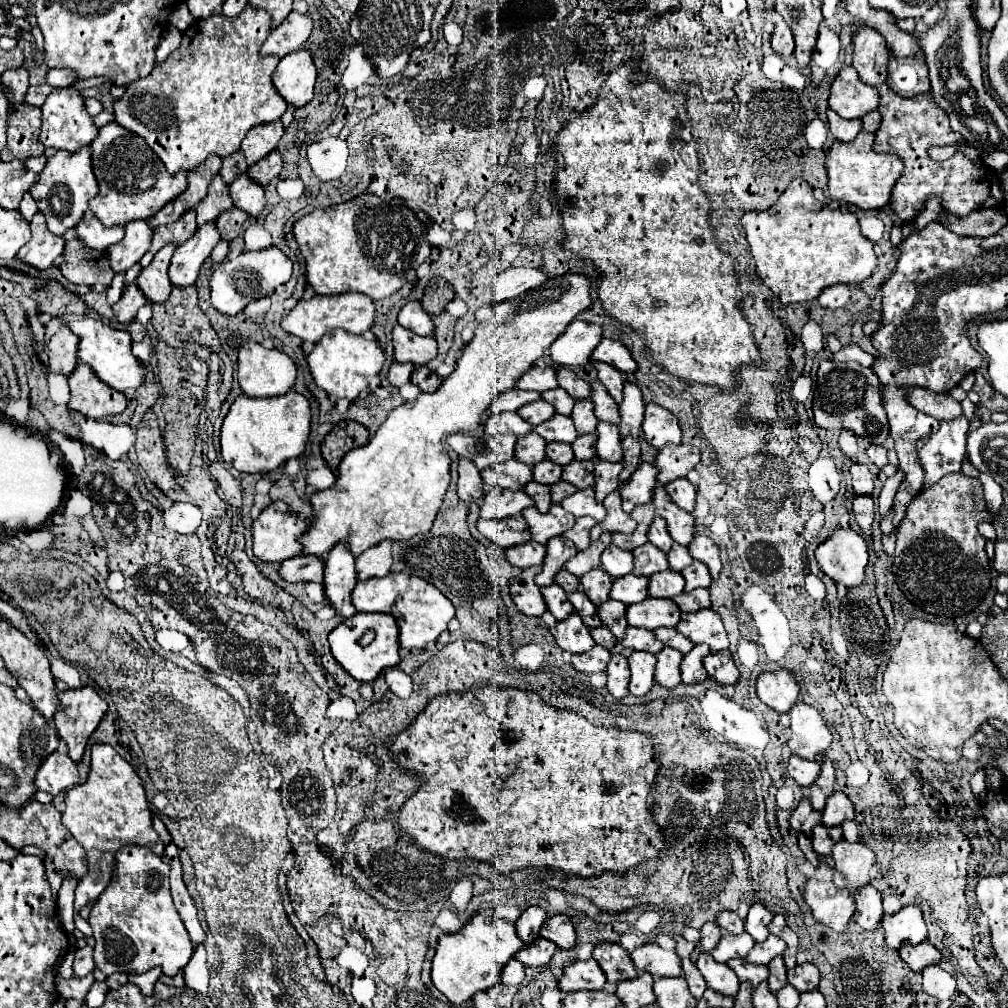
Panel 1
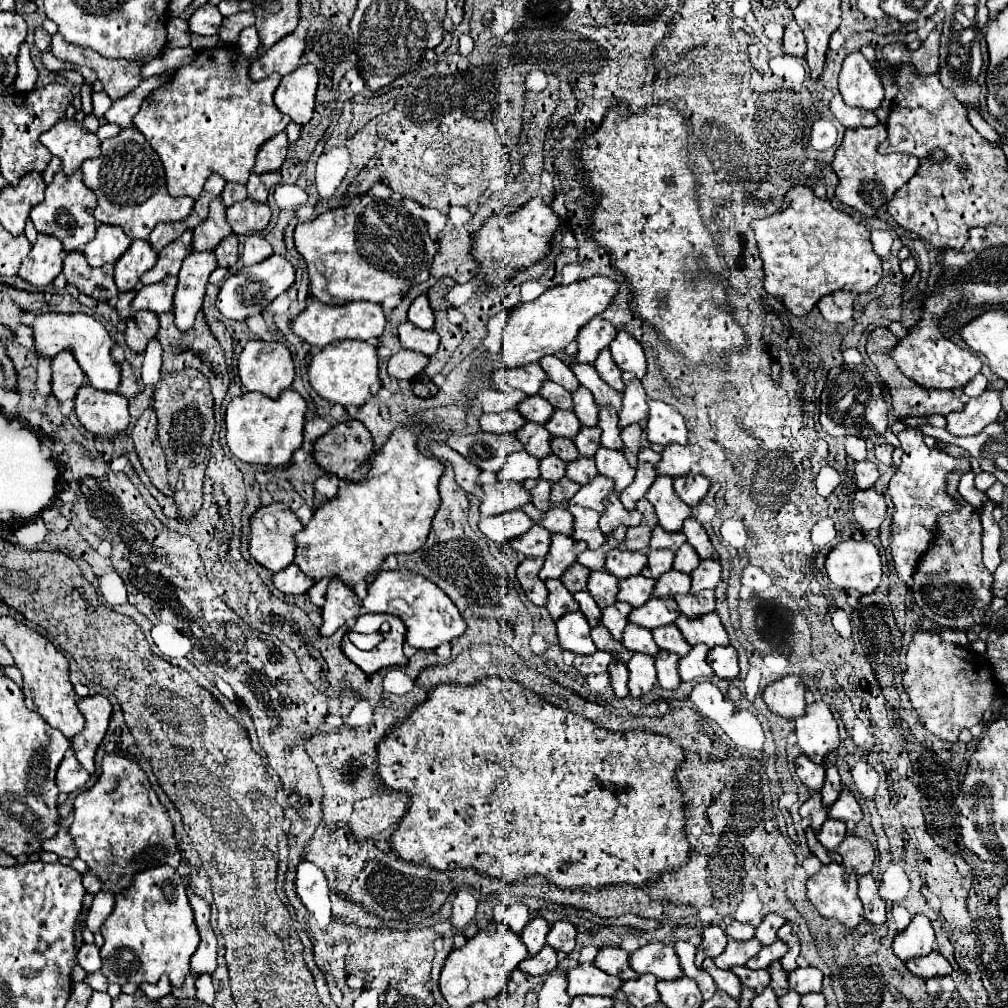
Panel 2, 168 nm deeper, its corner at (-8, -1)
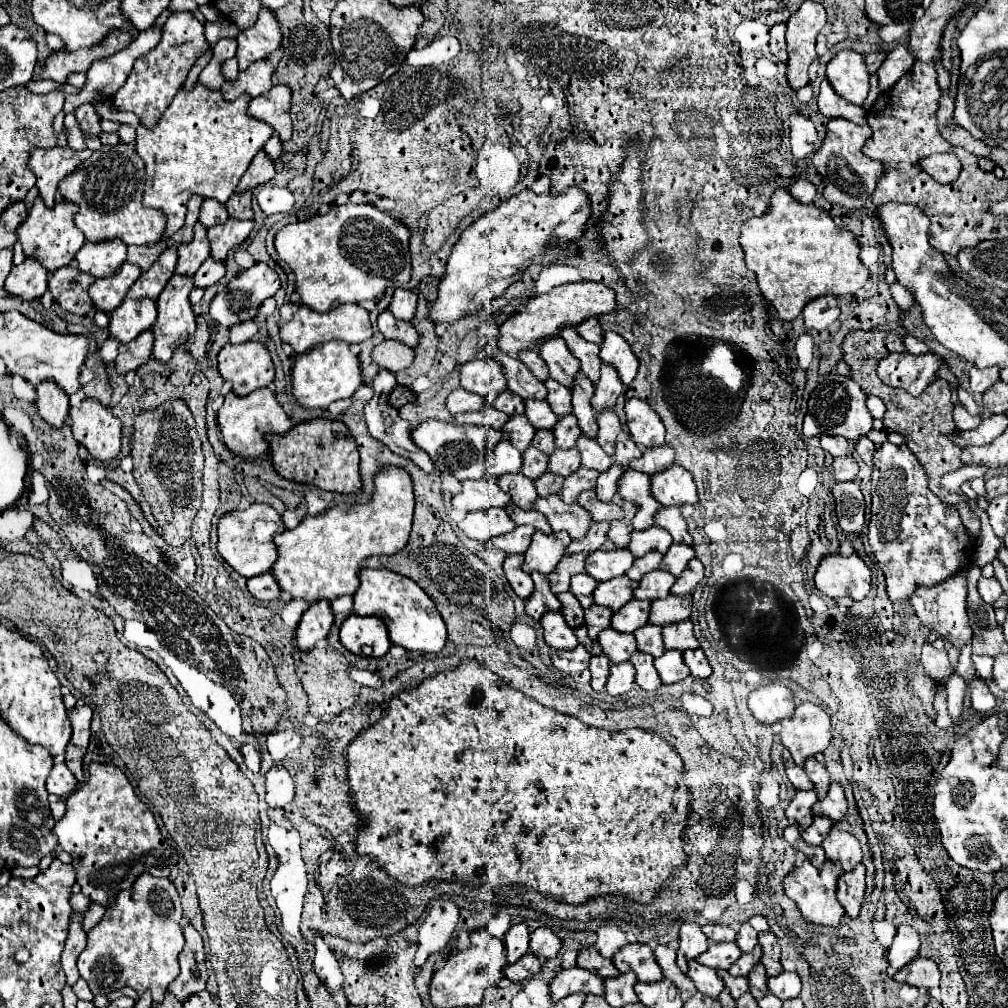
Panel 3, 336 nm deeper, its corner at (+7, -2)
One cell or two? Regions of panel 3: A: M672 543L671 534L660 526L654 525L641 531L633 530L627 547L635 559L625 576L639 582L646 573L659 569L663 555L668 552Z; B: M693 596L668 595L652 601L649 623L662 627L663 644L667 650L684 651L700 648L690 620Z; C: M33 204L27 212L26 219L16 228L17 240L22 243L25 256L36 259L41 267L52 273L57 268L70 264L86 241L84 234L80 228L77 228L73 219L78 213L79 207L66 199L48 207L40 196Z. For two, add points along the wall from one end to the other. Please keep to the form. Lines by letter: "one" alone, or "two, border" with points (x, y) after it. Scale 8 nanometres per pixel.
A: two, border (662, 555), (658, 551), (653, 550), (635, 558)
B: two, border (689, 618), (667, 623), (662, 627)
C: one

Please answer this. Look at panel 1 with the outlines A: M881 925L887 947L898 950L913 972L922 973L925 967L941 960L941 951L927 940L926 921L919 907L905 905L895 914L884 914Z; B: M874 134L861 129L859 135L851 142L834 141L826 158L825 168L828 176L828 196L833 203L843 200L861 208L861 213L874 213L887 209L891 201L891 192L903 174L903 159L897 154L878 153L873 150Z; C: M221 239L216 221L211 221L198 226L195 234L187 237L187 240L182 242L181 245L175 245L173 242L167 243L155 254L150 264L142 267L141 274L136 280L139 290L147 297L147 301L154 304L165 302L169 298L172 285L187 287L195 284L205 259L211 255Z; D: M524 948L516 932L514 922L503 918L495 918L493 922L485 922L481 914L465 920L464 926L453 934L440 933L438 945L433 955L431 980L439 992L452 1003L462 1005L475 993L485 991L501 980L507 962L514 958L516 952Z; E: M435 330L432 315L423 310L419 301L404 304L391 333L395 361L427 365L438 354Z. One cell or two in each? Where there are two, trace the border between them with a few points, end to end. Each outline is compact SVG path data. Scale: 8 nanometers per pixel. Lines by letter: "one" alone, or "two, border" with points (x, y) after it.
A: two, border (926, 940), (918, 943), (905, 943), (898, 949)
B: one
C: two, border (178, 245), (170, 257), (167, 269), (167, 275), (172, 284)
D: one
E: two, border (397, 323), (417, 335), (433, 337)

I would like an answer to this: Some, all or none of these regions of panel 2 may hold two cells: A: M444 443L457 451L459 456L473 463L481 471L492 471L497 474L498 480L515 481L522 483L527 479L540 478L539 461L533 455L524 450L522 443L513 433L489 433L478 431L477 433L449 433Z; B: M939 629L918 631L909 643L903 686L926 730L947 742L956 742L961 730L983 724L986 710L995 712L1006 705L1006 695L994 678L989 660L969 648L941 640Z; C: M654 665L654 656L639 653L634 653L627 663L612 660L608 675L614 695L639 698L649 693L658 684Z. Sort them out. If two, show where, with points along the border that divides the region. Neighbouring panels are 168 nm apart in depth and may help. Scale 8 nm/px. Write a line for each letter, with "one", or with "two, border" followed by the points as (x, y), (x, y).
A: two, border (523, 450), (513, 452), (505, 460), (497, 473)
B: one
C: two, border (626, 663), (626, 686), (629, 695)

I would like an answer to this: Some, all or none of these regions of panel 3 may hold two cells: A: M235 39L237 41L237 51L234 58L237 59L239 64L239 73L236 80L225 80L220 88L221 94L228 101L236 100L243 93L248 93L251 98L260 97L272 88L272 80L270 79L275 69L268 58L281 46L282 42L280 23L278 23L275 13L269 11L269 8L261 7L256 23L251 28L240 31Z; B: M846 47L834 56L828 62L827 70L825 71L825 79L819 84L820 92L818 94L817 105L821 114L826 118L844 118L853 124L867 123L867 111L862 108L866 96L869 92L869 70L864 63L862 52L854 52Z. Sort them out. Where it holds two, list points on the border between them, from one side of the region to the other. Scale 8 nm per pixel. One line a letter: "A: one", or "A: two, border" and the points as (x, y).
A: two, border (267, 59), (258, 59), (239, 71)
B: two, border (825, 79), (841, 97), (855, 105), (861, 106)

